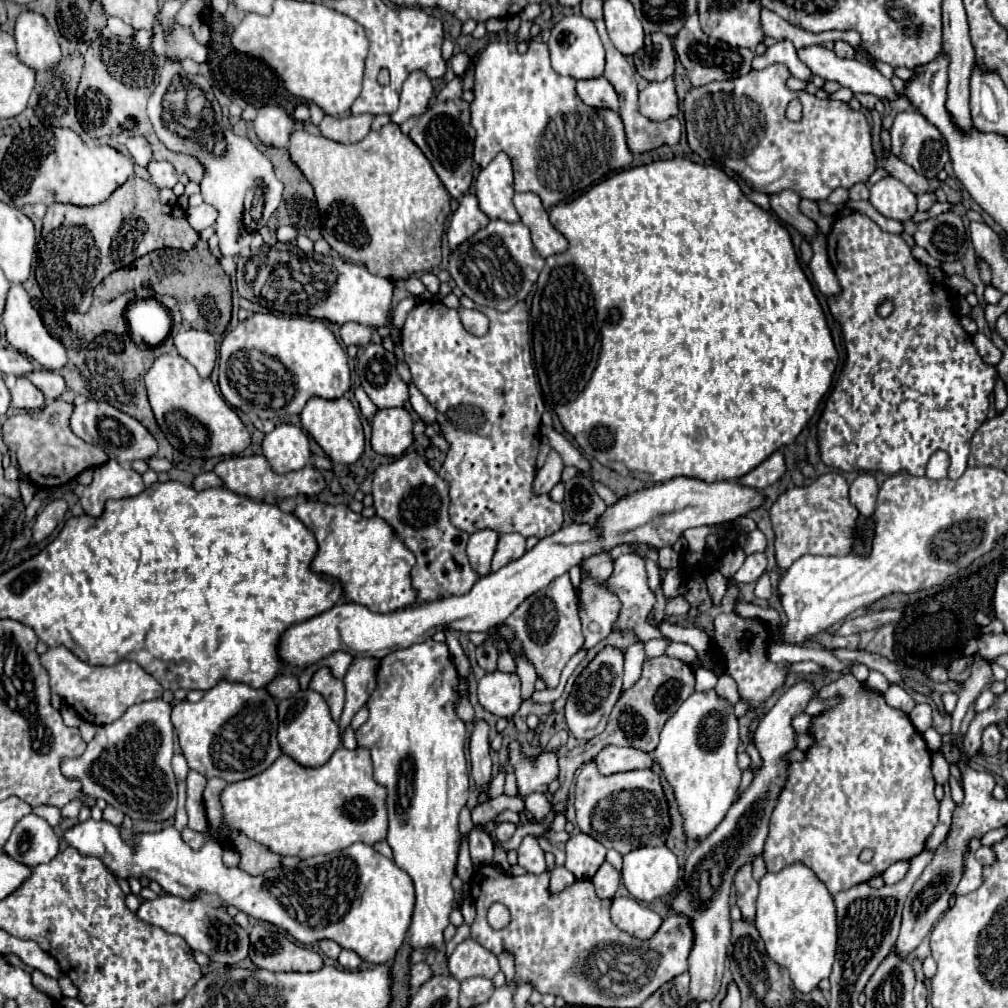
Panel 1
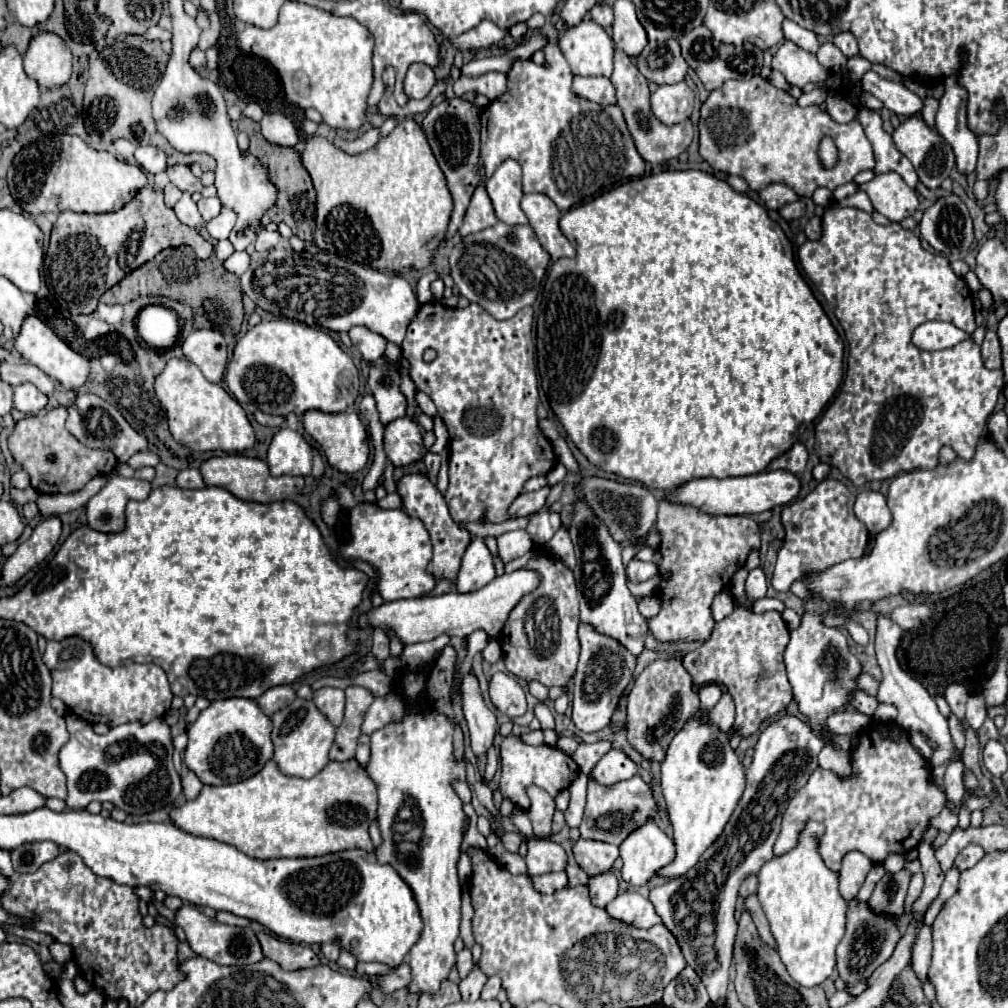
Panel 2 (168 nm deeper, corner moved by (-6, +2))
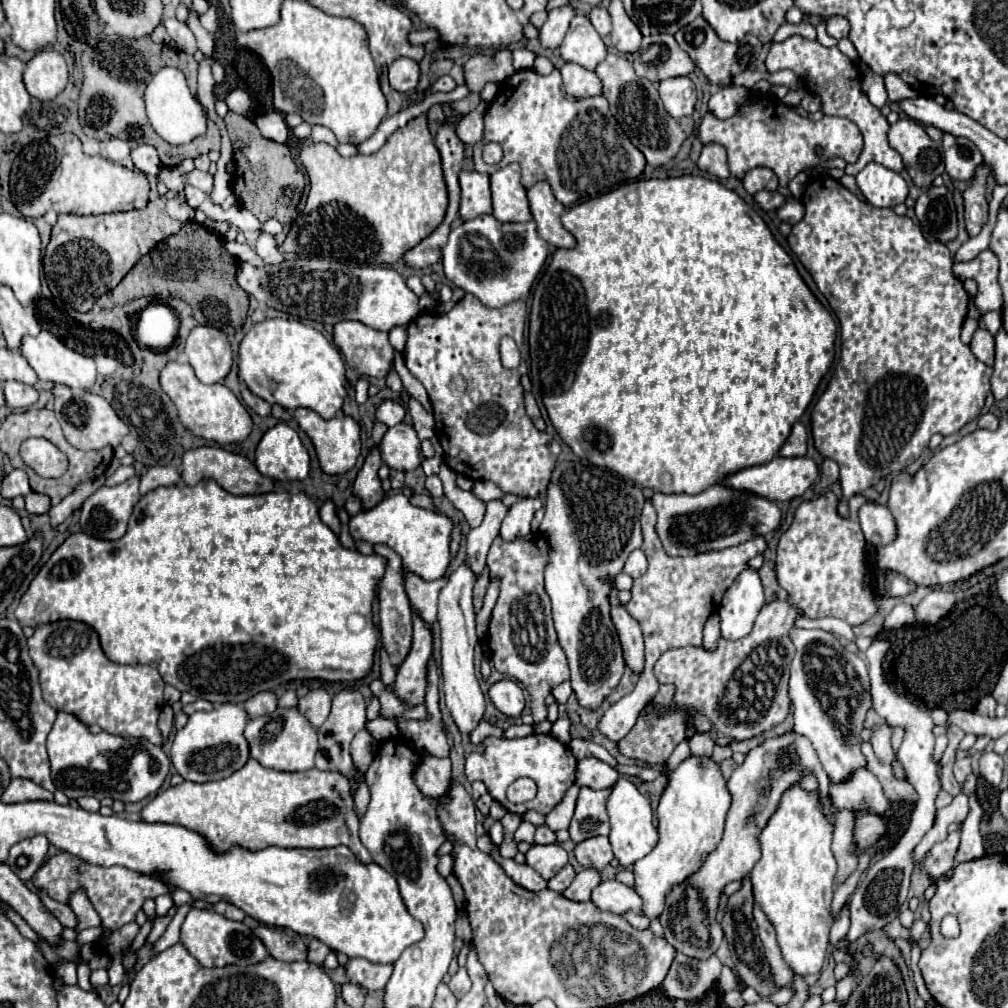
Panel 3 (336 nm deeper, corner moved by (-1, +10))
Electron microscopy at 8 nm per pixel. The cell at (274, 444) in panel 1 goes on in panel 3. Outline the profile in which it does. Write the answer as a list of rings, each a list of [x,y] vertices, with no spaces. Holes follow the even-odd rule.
[[[277,423],[263,435],[255,451],[255,465],[261,475],[277,481],[307,479],[311,471],[309,453],[287,423]]]

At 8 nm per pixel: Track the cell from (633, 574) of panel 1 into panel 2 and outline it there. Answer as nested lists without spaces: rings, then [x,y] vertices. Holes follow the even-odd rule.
[[[632,559],[630,565],[626,567],[626,575],[630,577],[632,583],[642,583],[652,579],[658,573],[658,567],[654,563],[646,563],[646,561],[636,561]]]

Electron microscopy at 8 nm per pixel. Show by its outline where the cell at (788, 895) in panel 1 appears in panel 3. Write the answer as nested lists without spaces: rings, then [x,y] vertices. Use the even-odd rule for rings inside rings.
[[[791,785],[781,797],[777,813],[773,813],[759,835],[761,859],[749,875],[755,903],[775,927],[785,963],[799,975],[819,973],[825,963],[829,929],[833,925],[831,901],[837,873],[831,837],[833,825],[825,819],[817,795]]]

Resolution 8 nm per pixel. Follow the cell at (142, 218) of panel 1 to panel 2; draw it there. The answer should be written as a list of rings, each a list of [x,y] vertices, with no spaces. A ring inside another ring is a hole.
[[[144,187],[130,203],[116,213],[86,215],[64,211],[52,227],[50,247],[46,253],[46,285],[50,293],[72,315],[88,315],[96,311],[104,291],[120,283],[128,273],[154,259],[168,247],[190,245],[198,259],[212,255],[212,243],[198,235],[198,229],[178,221],[176,213],[164,205],[160,191]]]

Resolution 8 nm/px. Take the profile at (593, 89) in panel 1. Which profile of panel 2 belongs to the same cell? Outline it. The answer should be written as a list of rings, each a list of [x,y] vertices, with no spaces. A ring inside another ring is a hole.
[[[576,75],[574,83],[572,83],[572,91],[578,97],[584,97],[584,99],[600,103],[600,105],[616,103],[614,85],[606,77],[580,77],[580,75]]]

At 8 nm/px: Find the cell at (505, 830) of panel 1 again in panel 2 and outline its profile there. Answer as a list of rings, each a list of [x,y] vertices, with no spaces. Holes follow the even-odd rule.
[[[516,831],[502,835],[502,845],[504,845],[506,851],[510,851],[510,853],[518,853],[520,843],[522,843],[522,839],[520,839],[520,835],[518,835]]]

